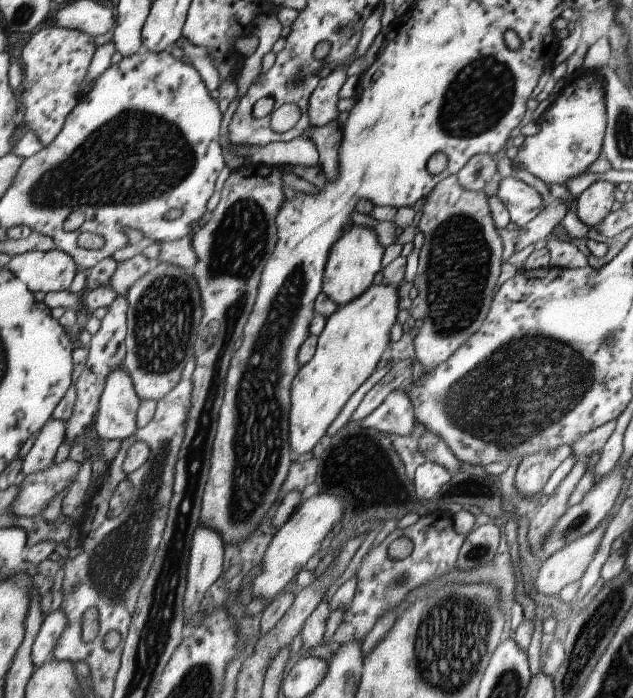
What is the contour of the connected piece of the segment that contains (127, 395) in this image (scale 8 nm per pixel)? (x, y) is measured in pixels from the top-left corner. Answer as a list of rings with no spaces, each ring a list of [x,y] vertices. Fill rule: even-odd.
[[[126,368],[111,370],[97,403],[94,435],[105,441],[120,441],[133,436],[139,401]]]

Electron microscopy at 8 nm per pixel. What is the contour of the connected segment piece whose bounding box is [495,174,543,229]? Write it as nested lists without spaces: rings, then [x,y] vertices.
[[[513,174],[499,180],[495,196],[508,210],[510,221],[518,228],[523,228],[543,210],[541,196]]]

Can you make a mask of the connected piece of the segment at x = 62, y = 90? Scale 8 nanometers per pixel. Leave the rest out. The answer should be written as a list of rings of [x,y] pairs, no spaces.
[[[43,26],[30,37],[21,50],[23,78],[14,91],[21,124],[47,146],[62,129],[65,117],[73,110],[79,97],[78,88],[87,74],[96,46],[94,37],[77,29]]]

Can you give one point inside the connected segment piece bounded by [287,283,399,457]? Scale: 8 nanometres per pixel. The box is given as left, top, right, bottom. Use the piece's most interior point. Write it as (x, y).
(354, 337)

